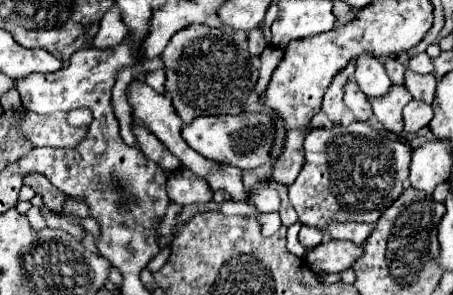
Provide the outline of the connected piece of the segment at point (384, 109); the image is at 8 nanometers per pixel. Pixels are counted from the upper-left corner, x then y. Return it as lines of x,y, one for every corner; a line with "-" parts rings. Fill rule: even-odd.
392,86
388,96
382,98
372,98
372,110
378,120
378,124
392,134
402,134
404,132
404,120
402,120
402,110
404,106
412,100
410,92
404,86

